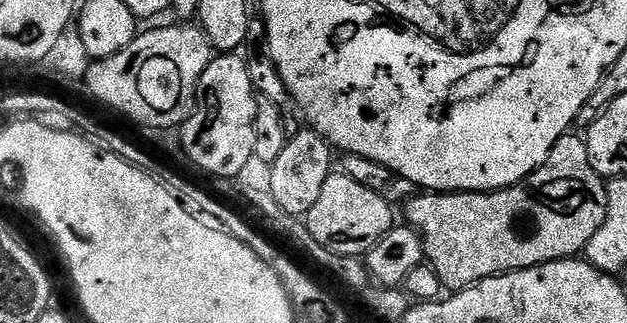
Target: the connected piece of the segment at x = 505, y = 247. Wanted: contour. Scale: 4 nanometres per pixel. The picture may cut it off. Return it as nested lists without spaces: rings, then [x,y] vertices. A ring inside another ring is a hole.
[[[568,134],[560,138],[557,146],[549,154],[549,158],[540,166],[532,176],[522,180],[512,188],[503,188],[500,192],[437,192],[434,194],[415,194],[407,204],[406,223],[414,228],[423,238],[423,254],[426,263],[431,265],[431,269],[441,278],[444,289],[458,290],[461,288],[472,288],[475,284],[480,284],[485,278],[490,276],[502,276],[505,272],[520,272],[522,268],[535,268],[538,264],[548,264],[554,260],[569,260],[578,257],[586,249],[587,244],[601,230],[601,226],[607,217],[607,184],[604,177],[593,170],[589,162],[589,150],[587,141],[582,135]]]

